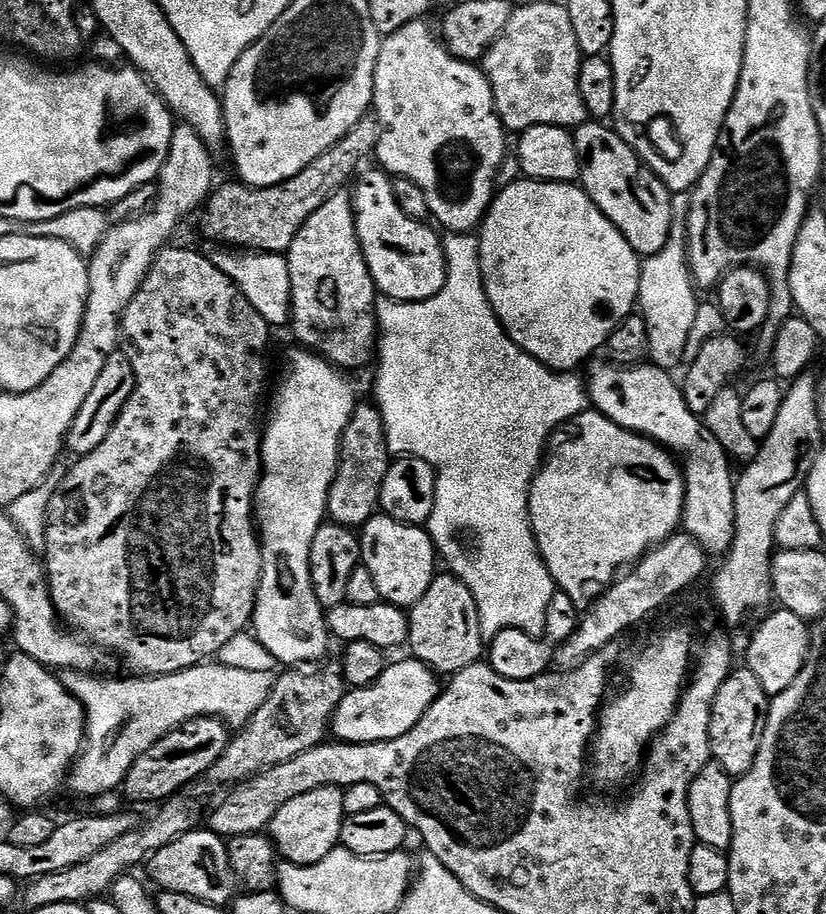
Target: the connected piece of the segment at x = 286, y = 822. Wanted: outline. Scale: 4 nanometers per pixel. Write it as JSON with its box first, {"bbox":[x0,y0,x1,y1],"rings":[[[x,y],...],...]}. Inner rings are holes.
{"bbox":[270,788,344,864],"rings":[[[319,788],[310,794],[290,798],[270,825],[270,839],[277,853],[289,864],[322,862],[330,850],[340,844],[340,831],[344,825],[344,793],[339,788]]]}

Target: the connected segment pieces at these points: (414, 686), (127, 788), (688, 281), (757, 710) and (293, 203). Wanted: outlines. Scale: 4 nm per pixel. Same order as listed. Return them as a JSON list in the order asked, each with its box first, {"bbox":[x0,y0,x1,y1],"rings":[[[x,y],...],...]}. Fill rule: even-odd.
[{"bbox":[330,658,442,744],"rings":[[[415,658],[389,663],[378,679],[365,688],[348,690],[330,719],[330,732],[337,741],[346,744],[373,744],[402,738],[430,710],[442,691],[437,673]]]},{"bbox":[122,716,230,804],"rings":[[[199,716],[179,724],[170,734],[166,734],[146,754],[142,754],[130,766],[122,785],[125,801],[133,800],[136,804],[164,802],[181,790],[187,789],[191,780],[198,781],[210,770],[226,750],[230,741],[230,729],[215,716]]]},{"bbox":[638,193,698,372],"rings":[[[673,193],[671,202],[671,232],[668,235],[667,244],[658,254],[645,257],[640,265],[638,310],[647,326],[649,361],[655,367],[667,372],[674,371],[673,369],[681,362],[690,334],[698,318],[698,300],[694,292],[696,288],[688,268],[689,210],[686,206],[682,207],[685,200],[686,198],[683,193]],[[660,284],[676,284],[676,288],[660,288]]]},{"bbox":[710,666,769,776],"rings":[[[747,666],[737,667],[726,678],[726,682],[722,682],[718,698],[714,698],[714,710],[710,714],[710,746],[712,760],[729,776],[747,776],[754,766],[754,758],[758,754],[758,746],[762,742],[766,726],[769,703],[768,692],[762,690],[762,682],[754,678]]]},{"bbox":[202,114,380,253],"rings":[[[369,114],[363,116],[347,136],[343,136],[338,143],[330,146],[330,150],[323,152],[318,159],[310,162],[310,166],[294,174],[294,178],[284,184],[269,188],[251,188],[243,182],[224,184],[221,188],[219,185],[202,208],[205,234],[212,240],[221,240],[224,243],[221,245],[236,250],[287,253],[306,218],[310,218],[310,214],[314,214],[314,210],[318,210],[326,198],[341,191],[347,185],[344,183],[348,179],[351,181],[361,171],[360,163],[375,153],[379,141],[380,121],[375,115]]]}]

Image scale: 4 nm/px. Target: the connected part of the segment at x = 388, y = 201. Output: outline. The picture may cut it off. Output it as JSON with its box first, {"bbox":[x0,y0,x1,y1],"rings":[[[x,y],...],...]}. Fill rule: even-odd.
{"bbox":[354,171,448,304],"rings":[[[365,171],[355,181],[354,207],[358,238],[377,293],[406,304],[434,298],[434,294],[446,286],[448,273],[441,233],[435,227],[427,228],[427,223],[406,218],[406,214],[402,214],[402,206],[398,206],[394,198],[389,173],[375,171]]]}

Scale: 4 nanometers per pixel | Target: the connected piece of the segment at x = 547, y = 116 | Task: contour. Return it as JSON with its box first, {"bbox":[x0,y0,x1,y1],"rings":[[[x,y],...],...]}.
{"bbox":[482,3,589,134],"rings":[[[563,3],[524,4],[521,8],[517,7],[515,11],[513,11],[510,22],[506,24],[506,30],[502,30],[502,34],[494,41],[492,49],[484,55],[482,61],[484,75],[487,76],[490,86],[492,87],[492,93],[496,99],[496,115],[500,117],[505,129],[507,129],[509,133],[513,132],[513,134],[519,134],[528,128],[533,128],[534,126],[556,124],[559,128],[575,130],[579,128],[581,124],[585,123],[585,121],[589,119],[589,115],[586,106],[582,102],[582,94],[578,90],[578,74],[580,73],[581,59],[582,53],[578,46],[578,38],[574,36],[574,26],[570,26],[570,14]]]}

